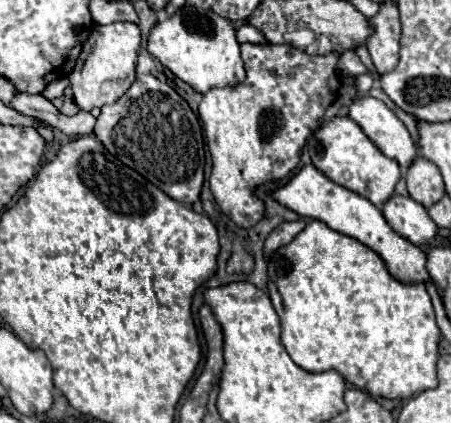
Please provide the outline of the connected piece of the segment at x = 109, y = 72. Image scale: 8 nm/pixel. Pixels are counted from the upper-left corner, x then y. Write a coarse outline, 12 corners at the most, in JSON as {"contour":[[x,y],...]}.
{"contour":[[94,26],[70,74],[80,110],[114,104],[134,82],[140,28]]}

